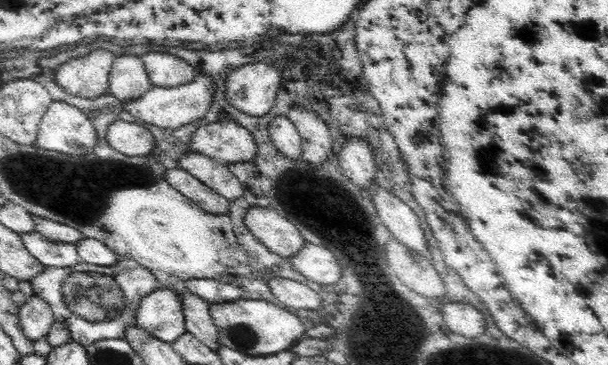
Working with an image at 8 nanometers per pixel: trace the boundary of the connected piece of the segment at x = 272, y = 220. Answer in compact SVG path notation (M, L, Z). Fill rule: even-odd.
M248 208L243 216L243 223L259 243L286 259L297 254L304 243L298 228L269 208Z

